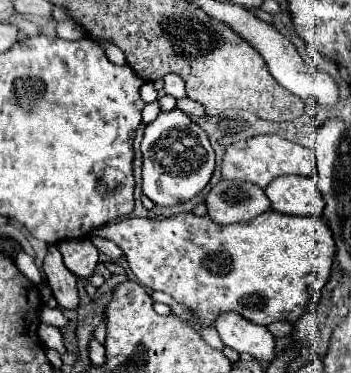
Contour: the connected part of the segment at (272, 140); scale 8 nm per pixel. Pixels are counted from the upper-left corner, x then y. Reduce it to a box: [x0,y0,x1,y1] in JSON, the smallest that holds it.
[221,135,318,187]

